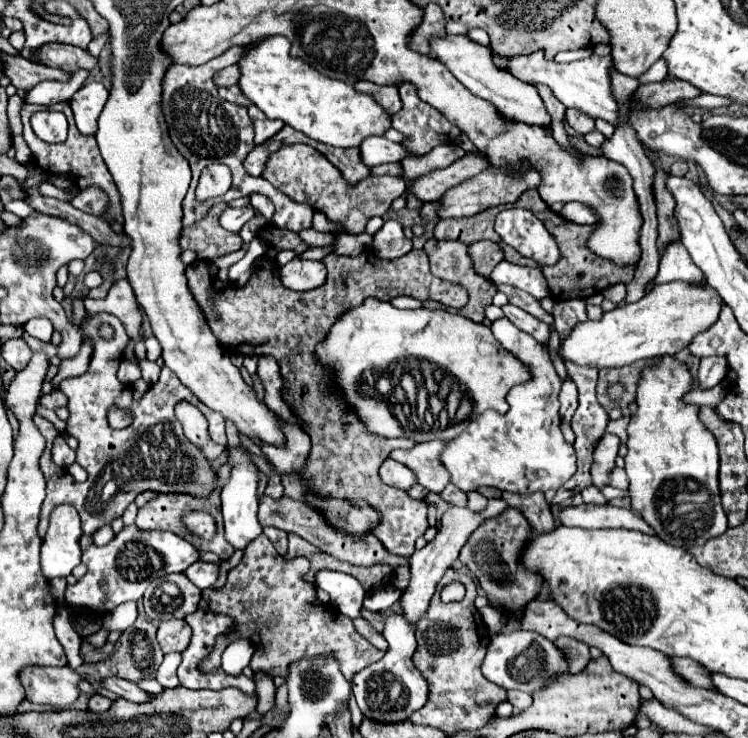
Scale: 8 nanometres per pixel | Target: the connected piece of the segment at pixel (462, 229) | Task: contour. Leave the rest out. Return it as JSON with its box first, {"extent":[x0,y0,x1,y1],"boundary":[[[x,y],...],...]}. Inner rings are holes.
{"extent":[433,207,503,245],"boundary":[[[495,207],[495,209],[485,209],[473,217],[441,219],[433,229],[433,237],[435,239],[455,239],[465,245],[469,245],[473,241],[481,241],[481,239],[491,239],[491,241],[503,245],[499,235],[495,235],[495,231],[493,231],[493,221],[495,221],[497,213],[499,213],[499,209]]]}

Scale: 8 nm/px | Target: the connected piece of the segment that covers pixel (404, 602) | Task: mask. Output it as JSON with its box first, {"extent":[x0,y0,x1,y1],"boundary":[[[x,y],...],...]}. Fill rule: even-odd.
{"extent":[399,499,507,625],"boundary":[[[489,499],[487,507],[479,513],[471,511],[469,507],[455,507],[451,505],[443,517],[441,517],[441,523],[439,523],[439,531],[437,531],[437,537],[427,543],[421,551],[415,551],[409,559],[409,567],[411,567],[411,579],[409,579],[409,585],[407,589],[401,591],[401,601],[399,601],[399,607],[401,607],[401,615],[411,623],[411,625],[417,625],[417,621],[427,613],[429,609],[429,601],[431,601],[431,595],[435,593],[435,587],[439,583],[439,579],[443,577],[443,573],[453,565],[453,561],[459,557],[459,551],[463,547],[463,543],[469,539],[471,531],[475,531],[485,519],[491,519],[499,513],[503,513],[507,507],[507,503],[503,499]]]}

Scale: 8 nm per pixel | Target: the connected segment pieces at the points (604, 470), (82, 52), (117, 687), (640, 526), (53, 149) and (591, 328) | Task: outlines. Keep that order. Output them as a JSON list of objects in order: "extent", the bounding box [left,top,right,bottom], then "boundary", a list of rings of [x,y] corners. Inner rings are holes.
[{"extent":[591,433,619,487],"boundary":[[[605,433],[593,451],[593,465],[591,465],[591,475],[593,475],[593,485],[603,487],[607,485],[607,473],[615,467],[615,457],[619,451],[619,437]]]},{"extent":[33,43,99,73],"boundary":[[[47,43],[33,51],[33,57],[47,67],[57,67],[67,73],[75,73],[79,69],[93,71],[99,67],[99,59],[93,57],[87,49],[65,45],[65,43]]]},{"extent":[101,677,149,701],"boundary":[[[107,677],[107,679],[101,679],[101,687],[117,693],[119,697],[125,697],[129,701],[147,701],[149,699],[149,693],[139,689],[133,681],[127,681],[127,679],[119,679],[119,677]]]},{"extent":[559,505,651,533],"boundary":[[[577,505],[577,507],[563,507],[559,511],[559,519],[563,525],[569,527],[583,527],[583,529],[607,529],[607,527],[623,527],[623,529],[637,529],[643,533],[651,533],[651,527],[633,513],[631,509],[621,509],[613,505]]]},{"extent":[23,102,123,225],"boundary":[[[59,102],[57,105],[53,105],[53,107],[43,107],[43,109],[53,109],[53,111],[63,111],[65,117],[67,117],[67,121],[69,121],[69,137],[67,137],[67,141],[63,141],[63,143],[59,143],[59,145],[49,145],[49,143],[41,141],[41,139],[33,133],[31,123],[29,123],[29,119],[31,119],[31,115],[33,115],[33,109],[39,109],[39,105],[25,105],[25,107],[23,107],[23,139],[25,139],[25,143],[29,145],[31,155],[35,157],[37,167],[43,169],[43,171],[47,171],[47,173],[67,173],[69,179],[71,179],[79,189],[85,189],[85,187],[91,187],[91,185],[103,189],[103,191],[107,193],[107,197],[109,197],[109,203],[107,203],[107,209],[105,209],[105,213],[103,213],[101,217],[103,217],[107,223],[119,223],[119,225],[123,225],[123,213],[121,213],[121,203],[119,203],[117,185],[113,183],[113,177],[111,177],[105,161],[101,159],[101,153],[99,153],[99,149],[97,149],[97,141],[95,141],[91,135],[79,133],[79,129],[75,127],[73,113],[69,104],[67,102]]]},{"extent":[557,281,721,369],"boundary":[[[679,281],[655,285],[635,303],[615,307],[597,321],[587,319],[577,323],[571,333],[561,339],[557,357],[581,367],[609,369],[659,355],[675,355],[691,343],[693,335],[715,323],[719,311],[721,297],[709,285],[687,285]]]}]

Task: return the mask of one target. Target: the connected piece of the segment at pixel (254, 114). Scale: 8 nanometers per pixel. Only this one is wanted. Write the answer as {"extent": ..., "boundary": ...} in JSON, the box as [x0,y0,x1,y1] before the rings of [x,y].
{"extent":[249,105,283,143],"boundary":[[[249,105],[249,117],[253,121],[253,127],[255,127],[255,143],[263,143],[265,139],[269,139],[271,135],[275,135],[283,123],[279,119],[267,119],[263,115],[263,111],[259,111],[255,105]]]}

